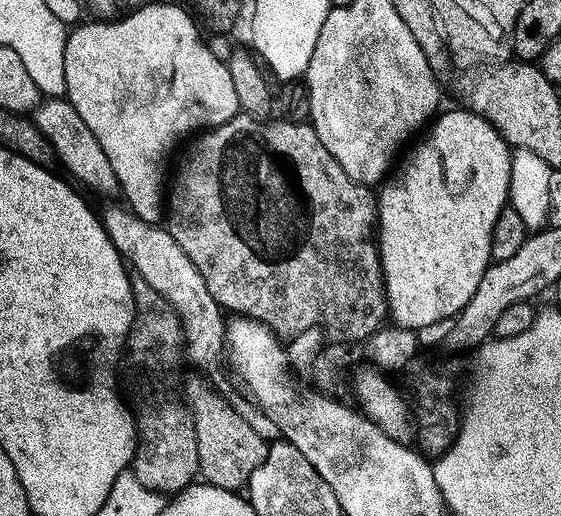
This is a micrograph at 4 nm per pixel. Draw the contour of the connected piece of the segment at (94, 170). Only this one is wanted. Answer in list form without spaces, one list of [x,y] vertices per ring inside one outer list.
[[[67,99],[44,100],[39,108],[34,110],[33,120],[41,135],[45,135],[45,139],[49,139],[49,143],[55,149],[56,162],[60,166],[63,164],[84,190],[92,189],[103,197],[116,196],[119,193],[117,175],[113,175],[113,167],[105,155],[104,148]]]

